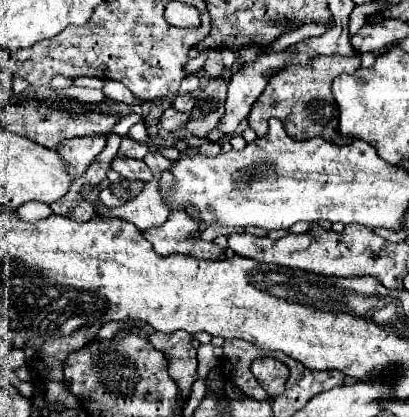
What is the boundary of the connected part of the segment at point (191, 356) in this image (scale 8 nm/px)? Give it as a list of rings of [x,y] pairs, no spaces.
[[[154,332],[152,336],[146,336],[150,344],[158,350],[162,350],[170,360],[170,376],[180,386],[180,396],[186,400],[190,396],[190,386],[196,380],[196,348],[192,346],[192,334],[188,332],[172,332],[172,334],[160,334]]]

